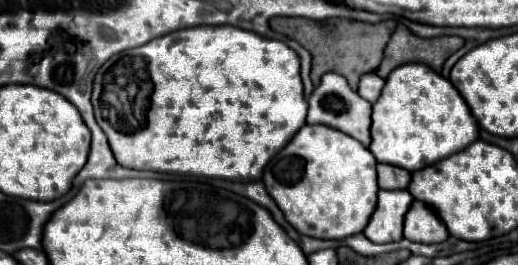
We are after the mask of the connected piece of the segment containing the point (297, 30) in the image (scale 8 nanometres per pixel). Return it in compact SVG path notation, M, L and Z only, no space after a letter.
M274 17L270 21L270 27L276 33L282 33L294 41L298 41L302 47L306 47L312 53L312 83L318 85L320 77L328 71L342 73L352 89L358 89L358 81L362 75L372 73L378 69L382 61L382 53L386 43L390 41L392 31L396 29L398 21L388 19L382 23L360 23L350 19L328 19L328 21L310 21L302 17Z

